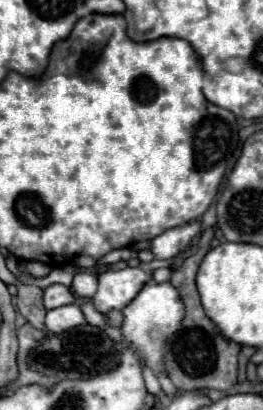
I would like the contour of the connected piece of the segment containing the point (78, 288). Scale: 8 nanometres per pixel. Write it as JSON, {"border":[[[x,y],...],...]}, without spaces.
{"border":[[[79,272],[79,274],[75,274],[71,288],[73,288],[73,292],[77,296],[91,298],[97,292],[97,274],[91,274],[91,272]]]}

